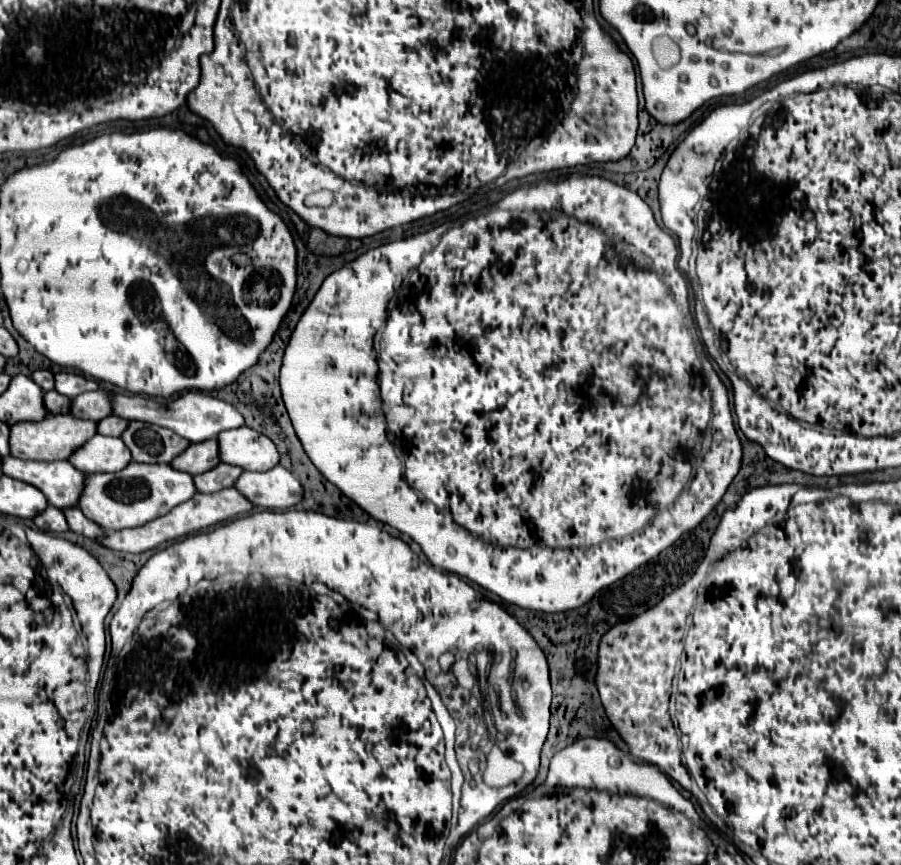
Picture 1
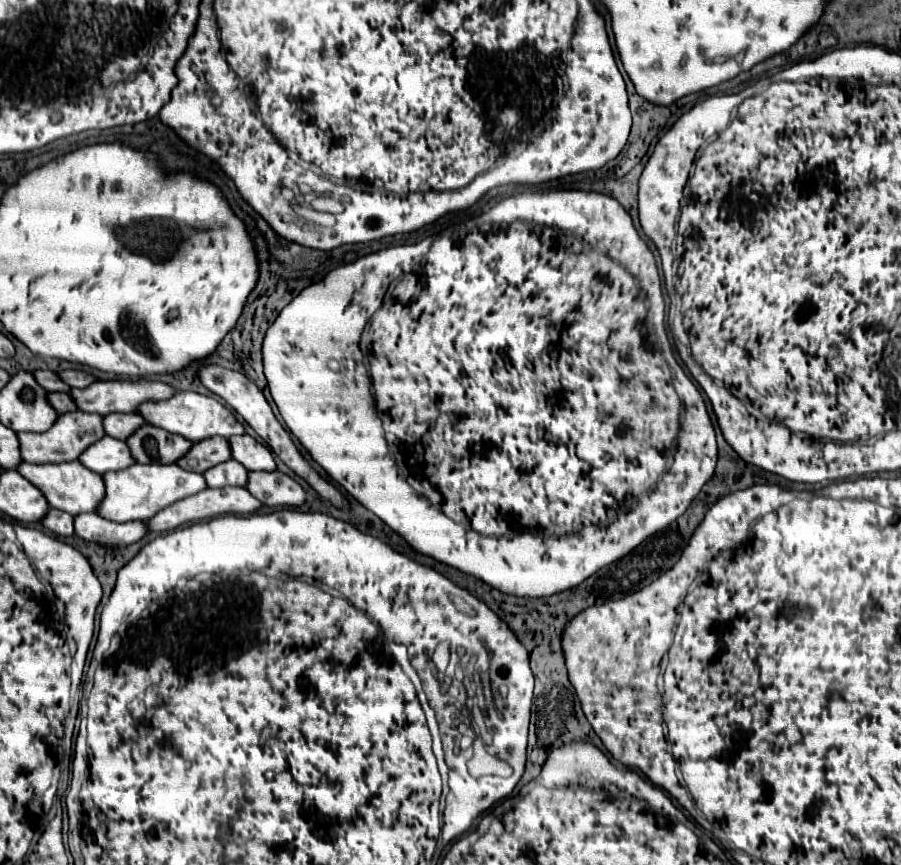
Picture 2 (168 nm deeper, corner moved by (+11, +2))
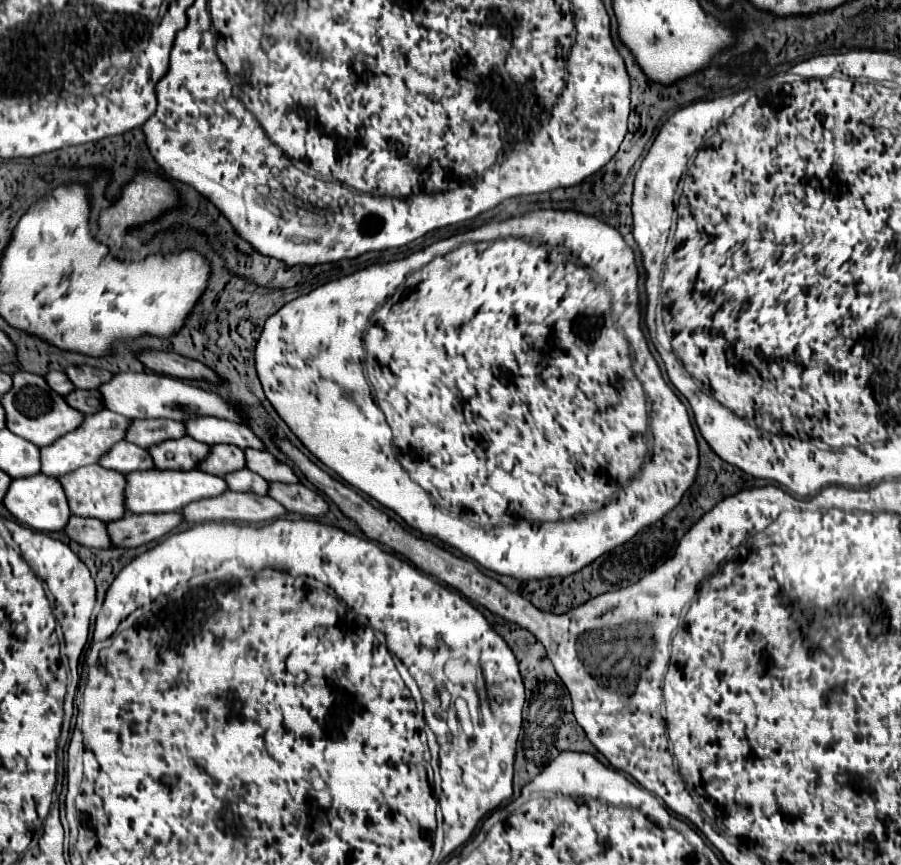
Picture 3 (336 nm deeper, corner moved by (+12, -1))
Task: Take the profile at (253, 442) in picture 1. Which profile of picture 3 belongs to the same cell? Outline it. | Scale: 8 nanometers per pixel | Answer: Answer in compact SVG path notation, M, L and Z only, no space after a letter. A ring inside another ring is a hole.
M245 449L247 467L267 481L281 481L281 483L299 483L299 475L285 463L277 461L269 451L257 451L257 449Z

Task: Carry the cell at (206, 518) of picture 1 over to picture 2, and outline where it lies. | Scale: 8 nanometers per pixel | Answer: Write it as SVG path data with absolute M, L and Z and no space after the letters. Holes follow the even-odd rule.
M226 486L226 488L218 488L218 490L212 490L212 488L206 488L190 498L184 498L184 500L178 500L174 504L170 504L168 508L160 510L158 514L154 514L152 520L146 520L146 526L148 526L148 532L170 532L174 528L180 528L188 522L200 522L200 520L206 520L206 518L214 518L214 516L220 516L220 514L250 514L254 510L258 510L262 504L252 498L246 488L238 488L238 486Z

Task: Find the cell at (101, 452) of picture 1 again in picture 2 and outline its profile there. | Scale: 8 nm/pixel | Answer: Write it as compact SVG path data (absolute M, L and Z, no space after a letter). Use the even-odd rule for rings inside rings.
M110 436L100 438L98 442L94 442L94 446L88 446L78 460L88 470L96 470L98 474L106 474L110 470L122 470L134 464L126 442Z

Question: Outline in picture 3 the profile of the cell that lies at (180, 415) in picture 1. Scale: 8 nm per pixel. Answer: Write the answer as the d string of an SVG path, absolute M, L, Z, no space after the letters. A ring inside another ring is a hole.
M197 417L191 421L185 421L187 427L187 435L203 441L207 445L219 445L219 443L227 443L227 445L237 445L241 449L265 449L265 443L245 425L237 425L231 421L223 421L217 417Z

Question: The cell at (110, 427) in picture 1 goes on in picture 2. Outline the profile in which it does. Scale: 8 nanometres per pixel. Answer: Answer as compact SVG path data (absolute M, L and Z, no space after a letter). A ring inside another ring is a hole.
M106 414L104 416L106 434L118 440L126 440L142 424L144 424L144 418L138 414Z

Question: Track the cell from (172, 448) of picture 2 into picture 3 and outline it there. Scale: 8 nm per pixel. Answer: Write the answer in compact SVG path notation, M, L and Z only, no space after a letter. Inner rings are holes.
M191 437L165 441L149 449L157 469L175 469L175 471L189 471L199 467L199 463L209 455L209 451L211 451L209 445L201 445Z

